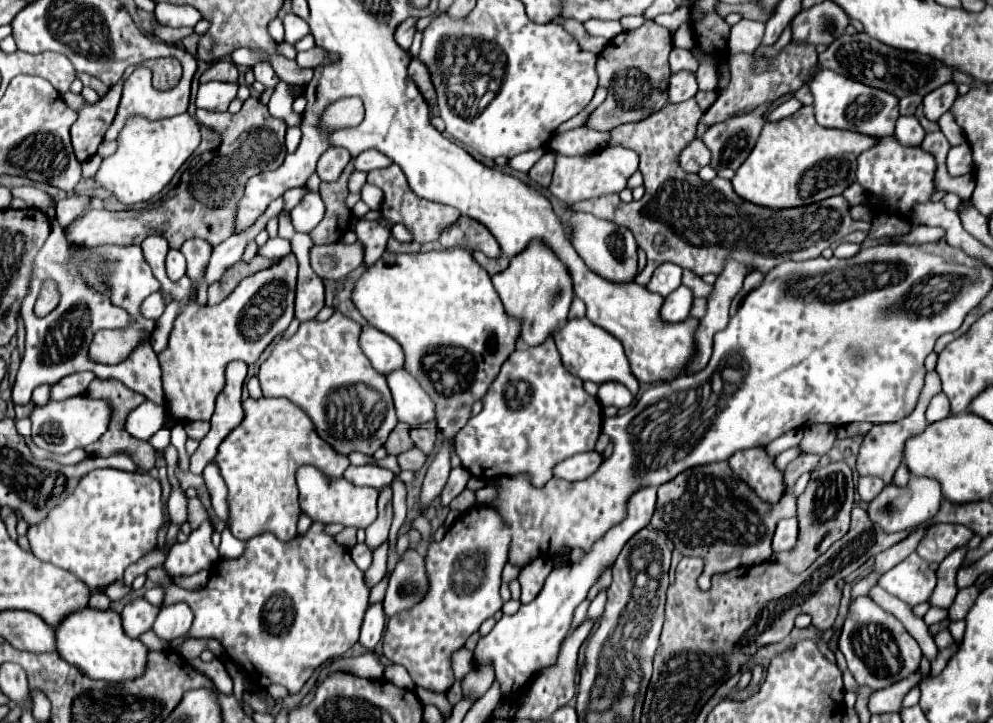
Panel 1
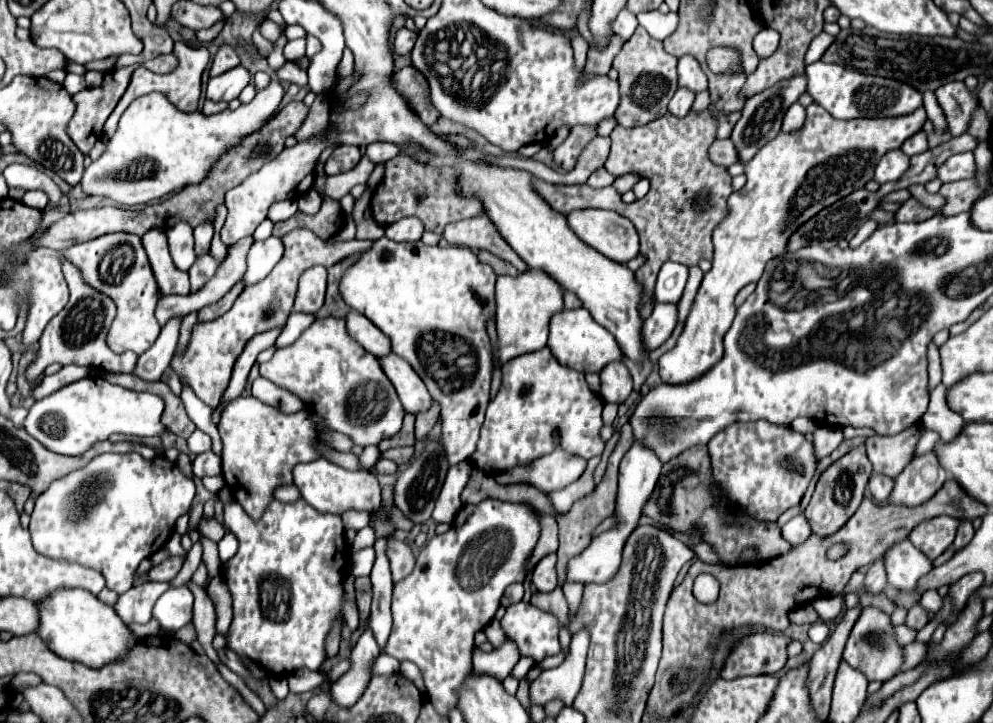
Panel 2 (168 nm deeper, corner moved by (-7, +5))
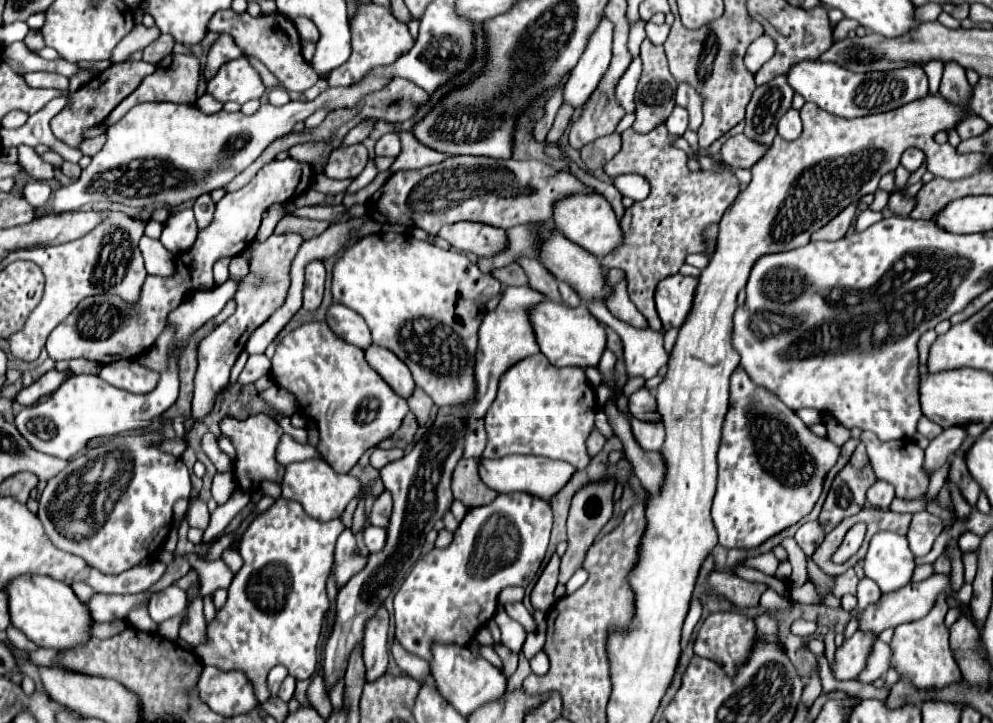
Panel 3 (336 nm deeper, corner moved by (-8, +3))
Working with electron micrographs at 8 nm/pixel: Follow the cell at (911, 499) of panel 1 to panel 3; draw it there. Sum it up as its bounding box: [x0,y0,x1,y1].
[926,426,966,474]

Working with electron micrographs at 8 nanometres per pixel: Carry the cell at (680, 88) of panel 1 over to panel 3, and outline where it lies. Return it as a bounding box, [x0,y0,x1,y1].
[666,106,688,136]

